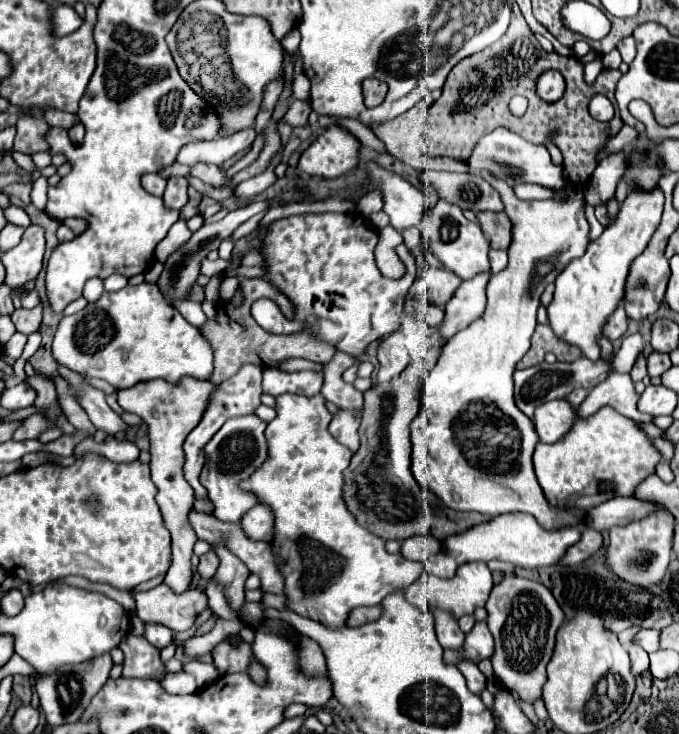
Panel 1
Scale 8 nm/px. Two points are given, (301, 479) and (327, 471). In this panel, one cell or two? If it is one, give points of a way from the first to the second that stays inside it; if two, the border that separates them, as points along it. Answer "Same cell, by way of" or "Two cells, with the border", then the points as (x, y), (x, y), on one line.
Same cell, by way of (313, 482)

